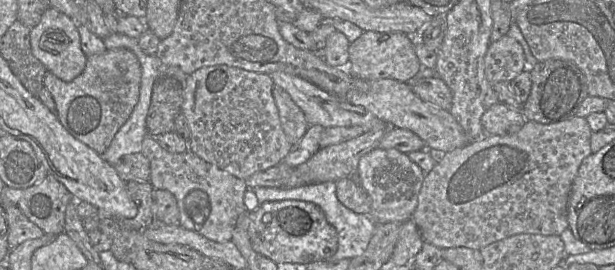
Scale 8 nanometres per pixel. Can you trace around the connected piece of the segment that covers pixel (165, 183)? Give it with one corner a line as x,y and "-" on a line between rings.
147,135
141,151
150,162
150,183
155,190
169,191
179,209
179,226
218,243
232,239
239,215
245,212
245,181
204,161
190,150
171,153
163,149
156,138

